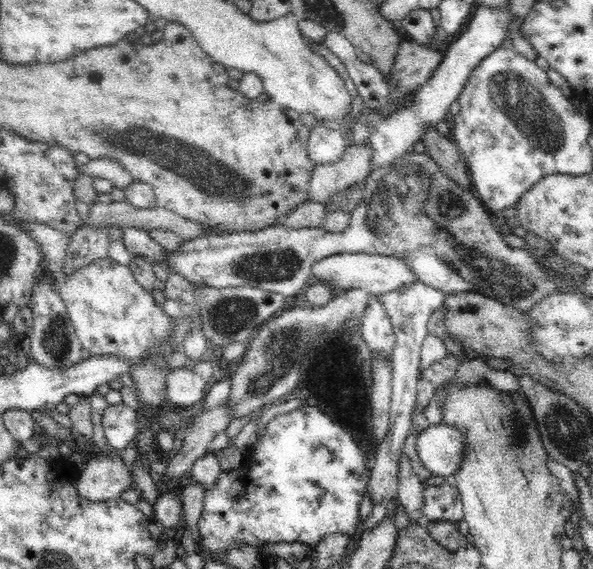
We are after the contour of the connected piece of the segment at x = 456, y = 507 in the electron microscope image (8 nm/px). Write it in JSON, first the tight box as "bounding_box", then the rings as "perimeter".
{"bounding_box":[422,482,463,523],"perimeter":[[[453,482],[439,486],[425,485],[422,514],[430,520],[458,523],[463,519],[463,503]]]}

